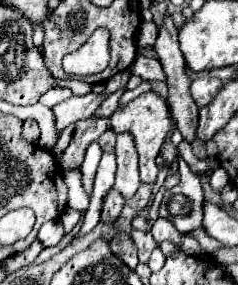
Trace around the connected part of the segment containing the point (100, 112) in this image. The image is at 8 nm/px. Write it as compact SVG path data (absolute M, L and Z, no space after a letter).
M119 88L115 94L111 94L111 96L97 108L97 116L105 116L105 118L109 118L109 114L113 114L113 110L117 110L117 104L119 104L123 92L125 92L125 88Z

